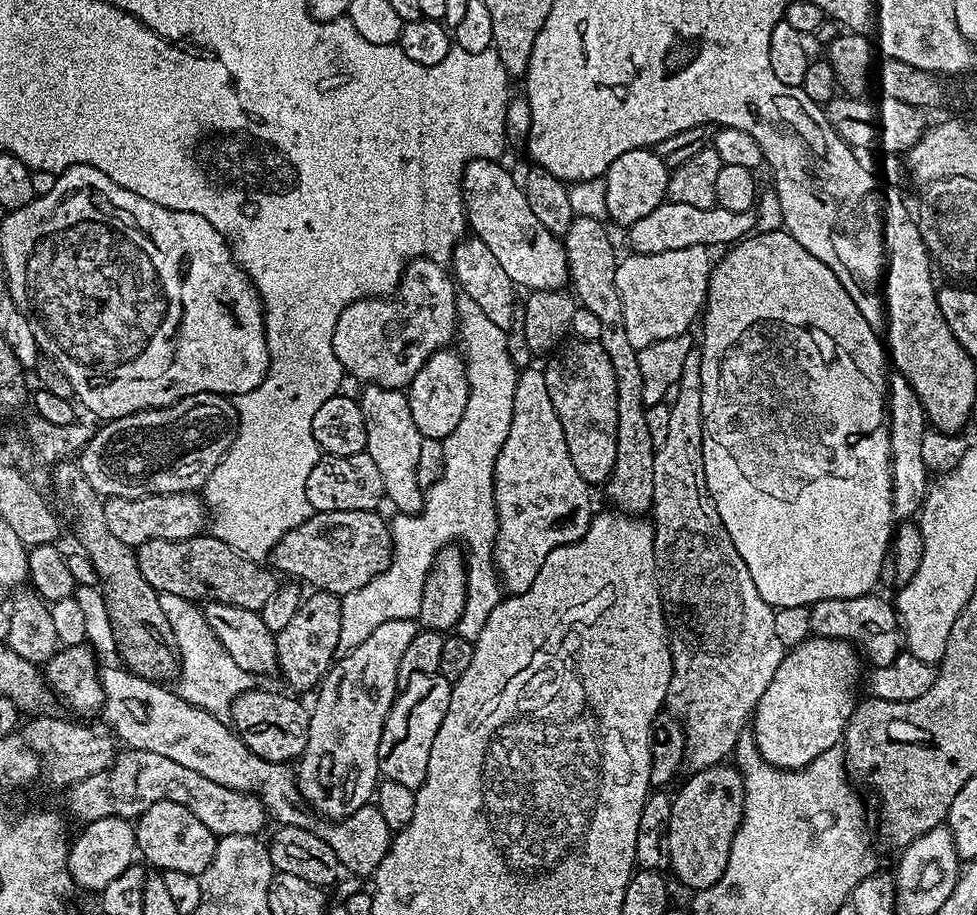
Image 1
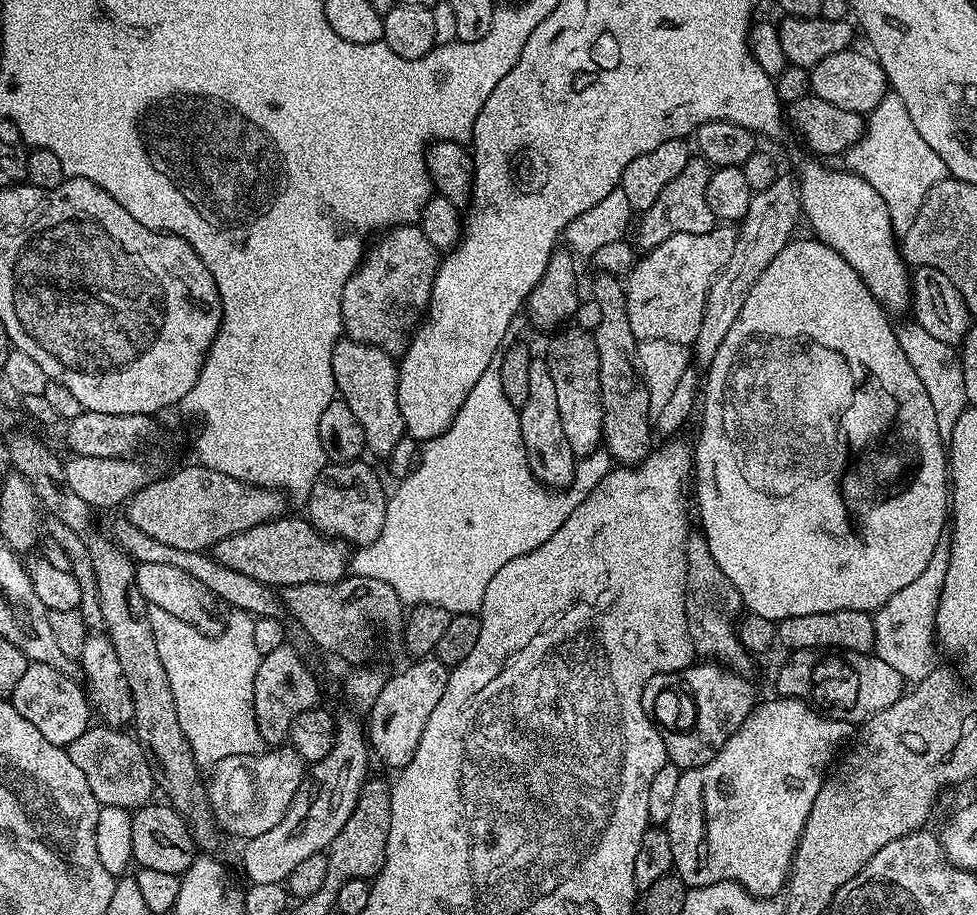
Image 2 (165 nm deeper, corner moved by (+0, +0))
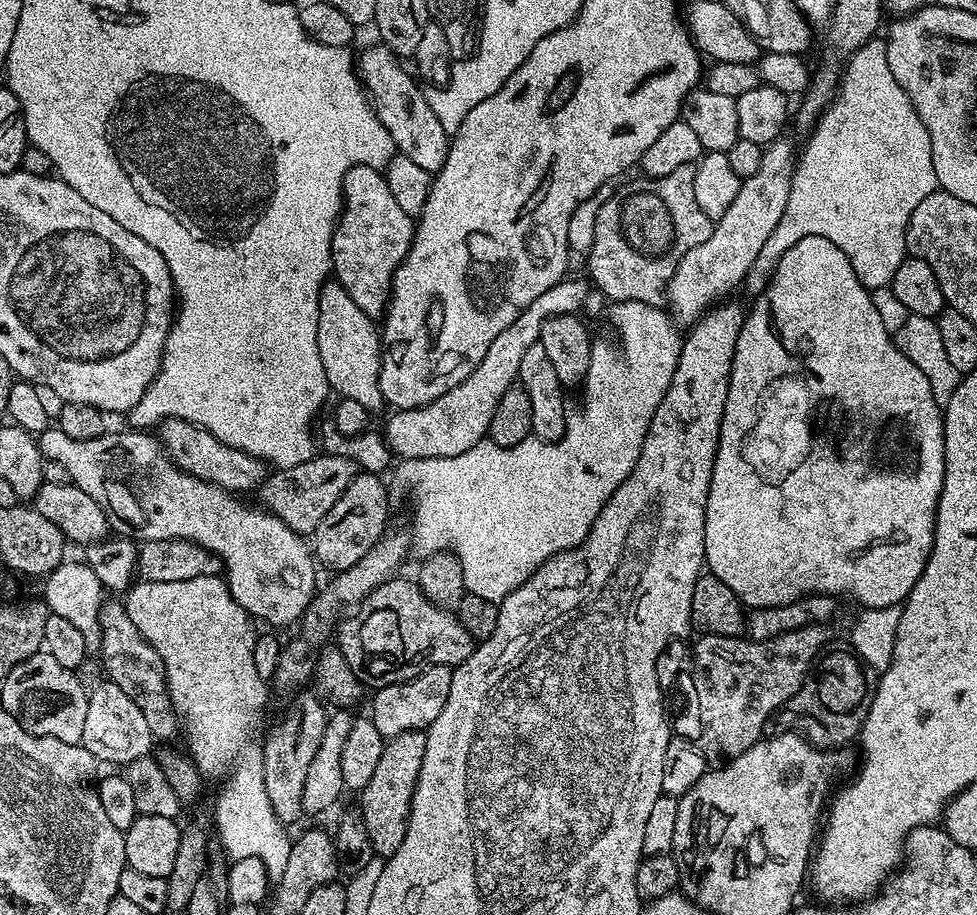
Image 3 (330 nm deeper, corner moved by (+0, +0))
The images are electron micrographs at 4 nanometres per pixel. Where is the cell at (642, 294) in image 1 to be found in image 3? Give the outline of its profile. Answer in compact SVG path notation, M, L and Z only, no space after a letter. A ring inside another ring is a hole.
M787 138L774 140L767 145L757 172L750 174L750 178L741 180L738 198L734 198L730 210L726 210L726 214L722 214L722 218L713 223L710 238L694 246L694 250L687 252L678 262L678 268L674 270L670 282L666 285L666 308L677 325L695 324L709 308L725 297L722 295L734 291L736 287L739 289L743 285L750 266L754 266L754 258L758 258L758 250L766 246L766 238L770 238L774 226L778 226L778 221L782 219L782 210L786 210L786 198L790 198L793 167L794 152L792 156L792 144Z

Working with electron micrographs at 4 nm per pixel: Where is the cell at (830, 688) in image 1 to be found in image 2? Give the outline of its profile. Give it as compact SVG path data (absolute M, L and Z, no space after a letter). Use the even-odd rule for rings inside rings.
M775 699L768 700L765 704L764 701L757 703L756 707L752 709L752 713L746 718L746 722L742 722L742 726L738 726L738 730L728 739L726 746L722 746L722 750L718 750L718 754L714 758L710 758L710 762L706 762L706 766L686 768L680 773L678 791L674 793L674 806L670 810L670 818L666 827L670 834L674 872L684 880L688 888L708 888L723 880L732 880L736 884L741 884L752 896L772 898L785 887L788 881L788 874L792 870L792 859L796 853L796 843L800 841L800 835L806 826L810 806L814 806L814 798L818 798L818 790L824 785L826 773L833 761L837 759L836 751L847 742L851 732L853 735L854 728L851 724L841 720L831 720L829 716L817 712L807 700Z

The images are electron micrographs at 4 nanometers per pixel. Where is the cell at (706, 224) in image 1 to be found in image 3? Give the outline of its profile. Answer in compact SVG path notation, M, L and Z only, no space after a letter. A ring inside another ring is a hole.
M565 278L554 286L550 286L550 290L546 290L538 298L534 298L534 302L530 302L530 306L526 306L526 310L522 310L522 314L518 314L518 318L514 318L514 322L510 322L510 326L506 326L506 330L502 330L502 334L498 334L498 338L494 338L494 343L486 350L482 362L478 362L478 366L474 366L470 375L458 386L454 386L454 389L447 391L441 398L436 398L434 402L430 402L426 406L399 409L391 413L392 416L386 424L386 430L384 429L384 437L390 445L393 455L401 459L453 457L454 454L465 453L478 441L485 439L490 419L494 416L495 407L502 400L502 396L506 394L506 390L513 388L519 381L522 358L525 356L526 350L530 350L530 346L539 344L542 326L546 326L546 322L550 322L550 318L555 316L570 316L581 311L590 287L589 281L584 280Z

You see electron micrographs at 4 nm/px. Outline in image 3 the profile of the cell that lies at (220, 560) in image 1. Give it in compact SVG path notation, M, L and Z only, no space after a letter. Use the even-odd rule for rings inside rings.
M393 578L387 580L382 586L378 586L365 600L359 601L355 605L354 611L356 613L353 616L345 615L341 619L335 633L334 633L334 644L338 648L342 655L345 656L346 662L349 663L350 670L354 672L361 684L367 686L369 689L375 690L378 688L385 688L391 684L397 684L403 680L413 680L418 674L422 674L430 666L446 666L447 668L453 669L456 665L466 662L466 658L470 658L474 647L474 641L470 633L462 626L462 622L455 614L442 610L438 606L434 606L434 602L430 602L430 598L426 598L426 594L422 594L419 583L413 582L412 584L408 580L400 580L401 578Z

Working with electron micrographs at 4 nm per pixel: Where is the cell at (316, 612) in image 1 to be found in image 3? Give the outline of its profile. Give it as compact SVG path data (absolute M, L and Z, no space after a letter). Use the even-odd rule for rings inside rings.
M301 690L291 697L284 717L268 732L262 743L262 774L266 777L266 795L270 797L270 806L274 806L274 814L285 826L292 826L302 816L302 794L306 784L306 774L310 770L310 762L314 762L314 754L318 746L322 746L324 731L330 716L321 698L308 690Z

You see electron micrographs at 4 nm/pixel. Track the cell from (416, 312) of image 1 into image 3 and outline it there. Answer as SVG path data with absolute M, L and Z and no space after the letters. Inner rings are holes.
M359 164L349 170L344 179L344 206L332 235L332 272L366 315L380 318L387 312L392 279L410 250L413 231L413 217L398 207L381 169Z

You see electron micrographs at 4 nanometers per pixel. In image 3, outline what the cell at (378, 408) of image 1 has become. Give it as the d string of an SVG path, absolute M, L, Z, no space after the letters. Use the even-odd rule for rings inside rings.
M335 278L329 279L318 298L318 358L322 358L329 389L337 397L351 398L366 406L370 414L376 414L385 407L380 385L381 355L382 332L377 321L357 306Z

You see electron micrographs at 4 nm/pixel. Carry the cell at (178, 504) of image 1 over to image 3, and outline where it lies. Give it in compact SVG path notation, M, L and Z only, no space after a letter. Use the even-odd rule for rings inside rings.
M317 454L298 466L273 471L258 489L259 503L290 530L301 534L315 533L316 527L330 514L330 506L342 498L346 486L358 475L356 463L341 456Z

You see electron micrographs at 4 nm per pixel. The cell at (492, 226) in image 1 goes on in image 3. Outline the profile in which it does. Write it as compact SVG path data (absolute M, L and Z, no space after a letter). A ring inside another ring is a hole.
M382 42L375 43L358 56L360 83L368 93L372 111L382 122L382 126L386 126L390 138L396 143L397 153L410 158L410 162L417 166L422 166L422 170L434 174L442 170L446 162L450 133L442 130L442 122L438 122L438 114L434 114L429 106L425 89L419 88L421 85L417 77L400 65L403 64L401 57L395 56Z

